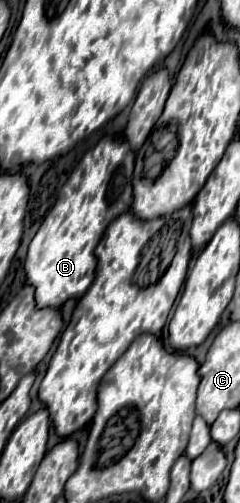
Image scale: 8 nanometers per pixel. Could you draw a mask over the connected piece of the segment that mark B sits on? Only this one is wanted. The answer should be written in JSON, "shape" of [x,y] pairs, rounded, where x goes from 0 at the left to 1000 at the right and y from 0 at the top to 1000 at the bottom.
{"shape":[[[433,274],[342,312],[258,372],[258,388],[242,390],[225,412],[183,431],[158,463],[117,487],[108,507],[108,555],[133,571],[150,571],[150,606],[158,610],[258,610],[258,602],[292,590],[342,590],[358,575],[383,567],[400,539],[400,483],[433,463],[433,451],[483,427],[542,416],[550,404],[550,340],[558,340],[558,304],[517,276]]]}

